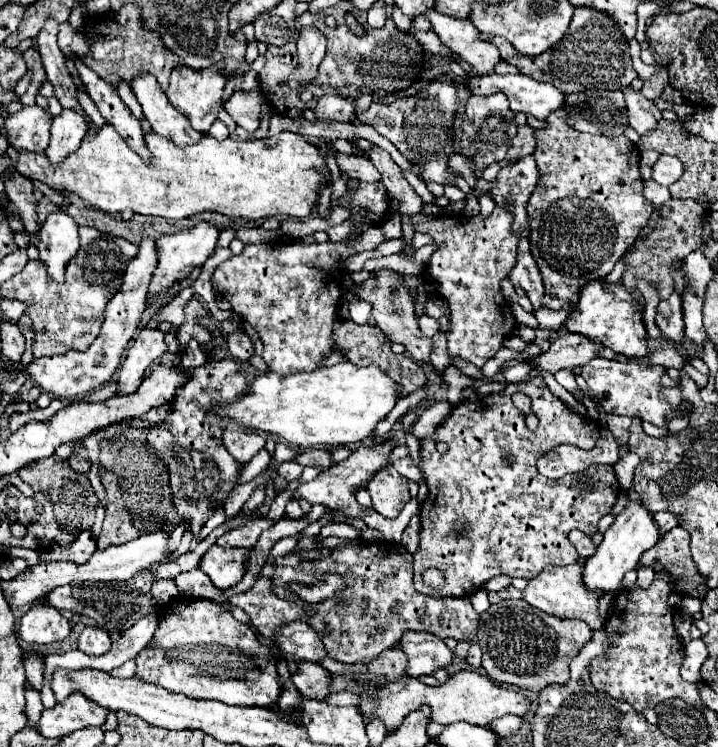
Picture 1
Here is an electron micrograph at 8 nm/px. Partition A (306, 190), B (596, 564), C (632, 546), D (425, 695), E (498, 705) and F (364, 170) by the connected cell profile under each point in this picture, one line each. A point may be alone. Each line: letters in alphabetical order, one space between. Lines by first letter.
A
B C
D E
F

